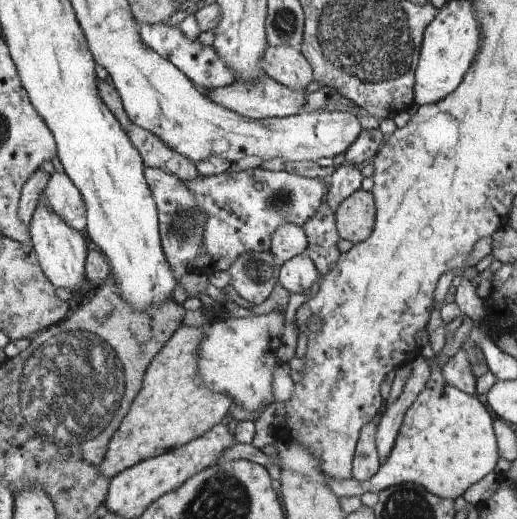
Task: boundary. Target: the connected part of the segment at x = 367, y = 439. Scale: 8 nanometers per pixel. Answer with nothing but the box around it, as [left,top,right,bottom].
[352,424,382,482]

